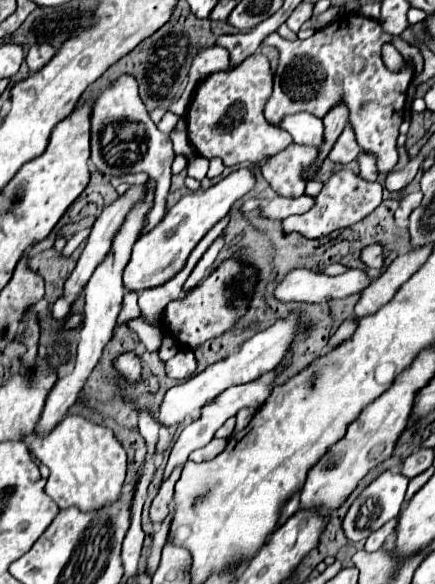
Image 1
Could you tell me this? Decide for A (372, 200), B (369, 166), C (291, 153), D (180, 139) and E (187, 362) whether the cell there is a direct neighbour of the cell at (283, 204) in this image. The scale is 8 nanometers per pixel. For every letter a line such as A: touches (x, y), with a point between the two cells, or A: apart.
A: touches (301, 213)
B: apart
C: touches (291, 197)
D: apart
E: apart

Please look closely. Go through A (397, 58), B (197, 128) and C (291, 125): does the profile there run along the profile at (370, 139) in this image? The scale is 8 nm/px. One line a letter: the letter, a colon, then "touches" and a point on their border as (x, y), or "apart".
A: touches (383, 61)
B: touches (267, 102)
C: touches (301, 111)

